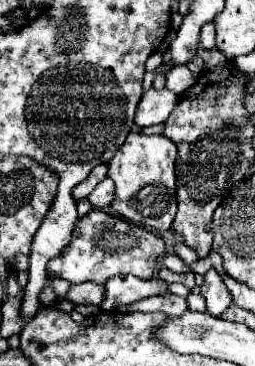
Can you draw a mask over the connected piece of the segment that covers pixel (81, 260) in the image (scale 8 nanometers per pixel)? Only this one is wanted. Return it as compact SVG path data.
M90 210L86 216L78 218L72 232L72 242L62 250L60 256L48 262L48 274L68 280L70 284L96 282L106 284L112 276L132 274L136 278L152 278L158 270L158 258L164 254L164 242L158 244L158 236L152 232L128 224L104 210Z

